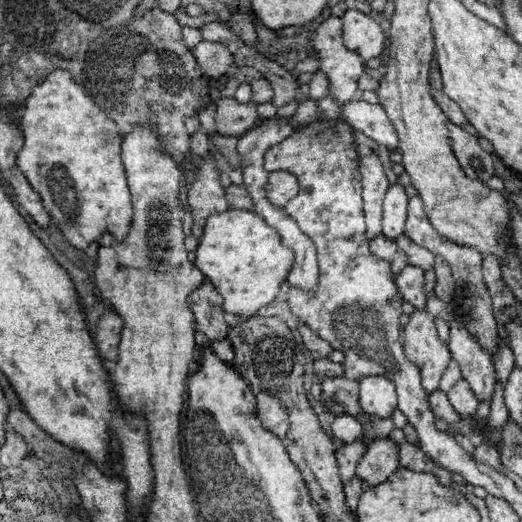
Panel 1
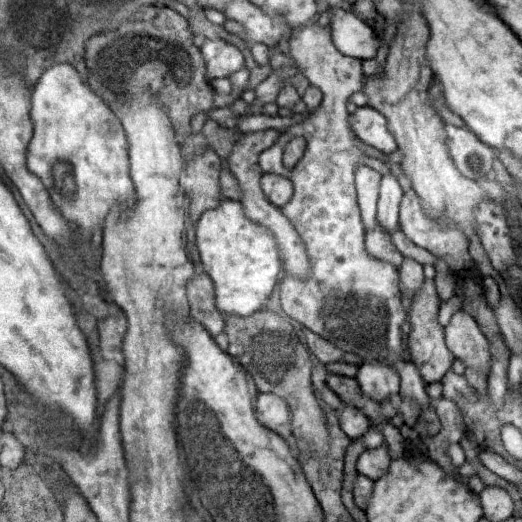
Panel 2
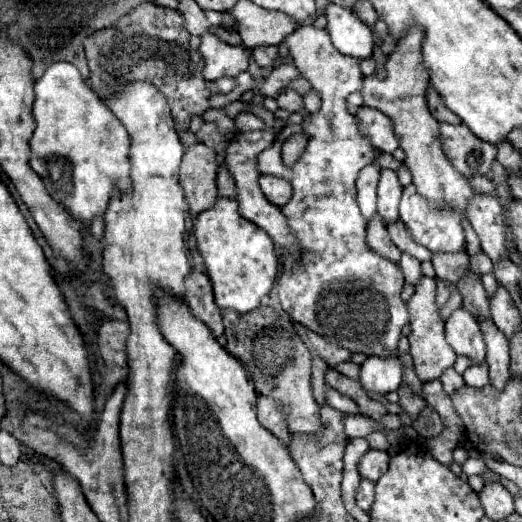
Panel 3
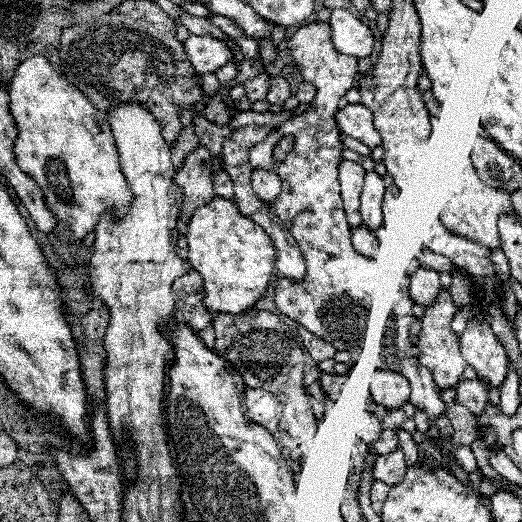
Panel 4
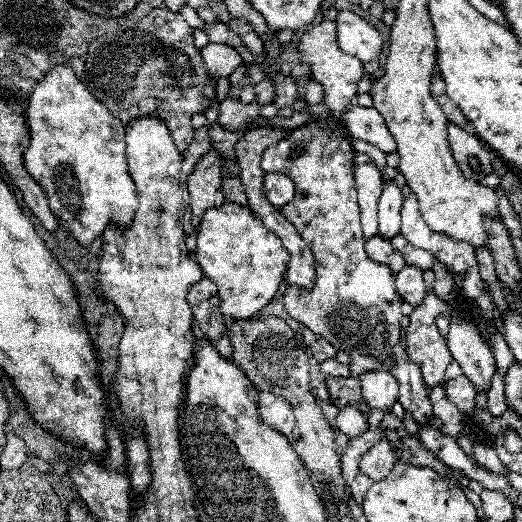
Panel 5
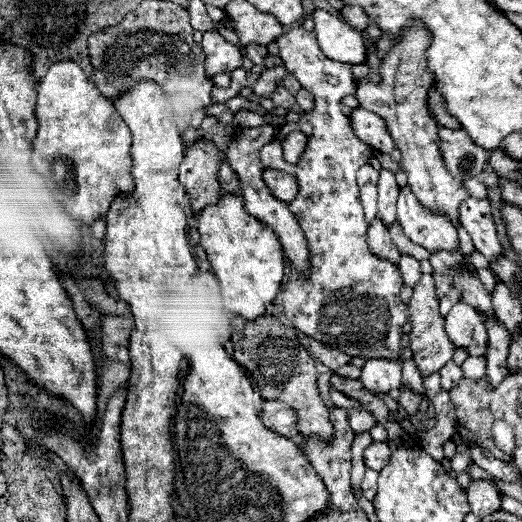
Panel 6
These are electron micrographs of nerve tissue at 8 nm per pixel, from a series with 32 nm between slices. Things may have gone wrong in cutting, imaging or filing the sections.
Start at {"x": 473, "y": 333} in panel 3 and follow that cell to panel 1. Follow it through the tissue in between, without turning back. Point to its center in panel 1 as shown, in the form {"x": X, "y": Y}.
{"x": 477, "y": 368}

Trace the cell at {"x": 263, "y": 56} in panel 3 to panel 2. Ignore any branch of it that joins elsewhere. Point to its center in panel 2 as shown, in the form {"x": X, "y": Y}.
{"x": 262, "y": 53}

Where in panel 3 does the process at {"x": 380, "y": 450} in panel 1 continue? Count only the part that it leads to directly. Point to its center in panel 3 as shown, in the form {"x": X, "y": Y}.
{"x": 374, "y": 464}

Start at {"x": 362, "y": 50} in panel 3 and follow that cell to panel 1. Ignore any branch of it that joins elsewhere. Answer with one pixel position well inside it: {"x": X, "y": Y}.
{"x": 360, "y": 33}

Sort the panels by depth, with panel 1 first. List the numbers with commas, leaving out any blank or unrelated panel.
1, 5, 4, 2, 6, 3

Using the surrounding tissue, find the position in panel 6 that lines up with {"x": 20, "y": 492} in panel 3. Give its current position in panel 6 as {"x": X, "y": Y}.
{"x": 25, "y": 486}

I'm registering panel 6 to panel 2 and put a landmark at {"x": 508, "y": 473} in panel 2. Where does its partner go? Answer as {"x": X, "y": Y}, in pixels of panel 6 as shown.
{"x": 494, "y": 468}

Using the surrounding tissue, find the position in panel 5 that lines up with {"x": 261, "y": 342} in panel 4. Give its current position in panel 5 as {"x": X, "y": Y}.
{"x": 269, "y": 345}

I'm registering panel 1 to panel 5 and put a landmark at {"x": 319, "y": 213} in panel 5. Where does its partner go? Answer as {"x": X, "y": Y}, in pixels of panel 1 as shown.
{"x": 323, "y": 207}

